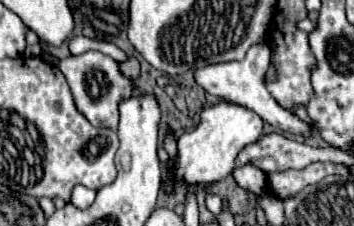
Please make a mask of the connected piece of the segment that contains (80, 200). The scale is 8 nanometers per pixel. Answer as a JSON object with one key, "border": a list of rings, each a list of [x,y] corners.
{"border":[[[76,186],[72,190],[72,204],[76,208],[88,208],[96,198],[96,192],[90,190],[90,188],[84,188],[84,186]]]}

